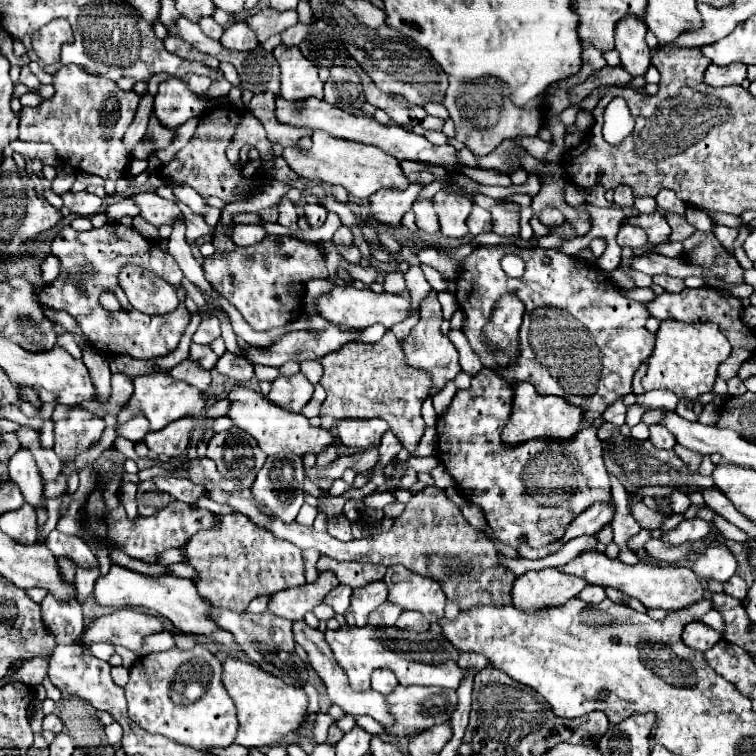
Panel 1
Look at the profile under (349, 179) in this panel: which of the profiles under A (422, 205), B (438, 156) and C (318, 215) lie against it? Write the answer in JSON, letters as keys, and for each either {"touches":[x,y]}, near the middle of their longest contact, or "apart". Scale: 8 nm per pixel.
{"A":"apart","B":{"touches":[358,141]},"C":"apart"}

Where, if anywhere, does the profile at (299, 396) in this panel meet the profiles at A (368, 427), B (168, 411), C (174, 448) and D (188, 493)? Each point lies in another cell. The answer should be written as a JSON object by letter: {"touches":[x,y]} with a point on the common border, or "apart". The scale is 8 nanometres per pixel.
{"A":"apart","B":"apart","C":"apart","D":"apart"}

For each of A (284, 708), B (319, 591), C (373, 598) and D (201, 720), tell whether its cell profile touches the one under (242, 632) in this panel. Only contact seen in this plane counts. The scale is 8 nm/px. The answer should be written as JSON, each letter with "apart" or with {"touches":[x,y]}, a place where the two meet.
{"A":{"touches":[277,677]},"B":{"touches":[280,615]},"C":"apart","D":"apart"}

